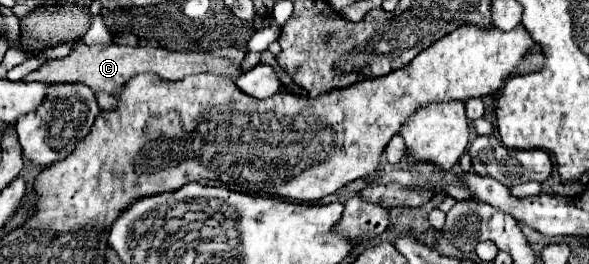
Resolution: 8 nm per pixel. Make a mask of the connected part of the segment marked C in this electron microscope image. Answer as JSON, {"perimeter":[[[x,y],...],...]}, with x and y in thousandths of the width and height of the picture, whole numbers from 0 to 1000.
{"perimeter":[[[134,167],[117,212],[110,220],[97,220],[80,235],[70,265],[49,280],[42,295],[42,311],[53,303],[66,303],[66,311],[141,311],[148,326],[154,326],[161,348],[178,348],[178,356],[192,356],[202,364],[202,348],[209,341],[209,326],[229,295],[239,273],[256,273],[263,288],[270,288],[273,303],[307,303],[317,280],[334,280],[334,273],[362,273],[362,280],[379,280],[389,295],[406,295],[409,265],[402,250],[392,242],[392,227],[365,212],[362,197],[290,197],[280,182],[260,182],[260,174],[199,174],[199,167],[165,167],[165,174],[148,174],[148,167]]]}

